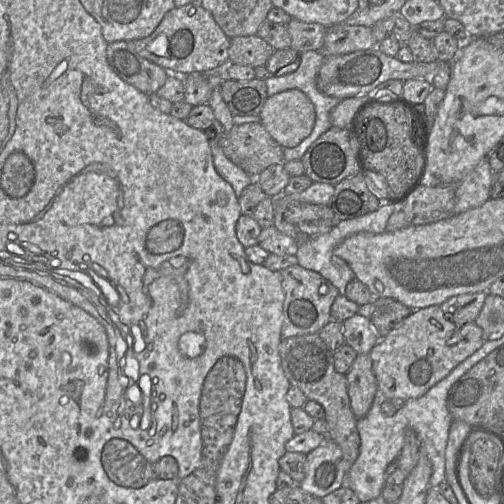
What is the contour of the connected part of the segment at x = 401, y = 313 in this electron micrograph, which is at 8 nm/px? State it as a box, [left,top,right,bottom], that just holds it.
[370,298,412,337]

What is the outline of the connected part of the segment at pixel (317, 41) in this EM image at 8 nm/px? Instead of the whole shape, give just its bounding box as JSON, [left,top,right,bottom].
[287,19,327,53]

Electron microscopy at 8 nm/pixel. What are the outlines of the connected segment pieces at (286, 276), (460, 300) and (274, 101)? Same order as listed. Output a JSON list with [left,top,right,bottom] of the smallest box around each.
[[279,264,339,339],[440,291,487,325],[259,89,316,148]]

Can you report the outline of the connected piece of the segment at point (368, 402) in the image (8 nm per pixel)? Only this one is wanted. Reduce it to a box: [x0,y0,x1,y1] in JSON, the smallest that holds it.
[345,354,378,418]

